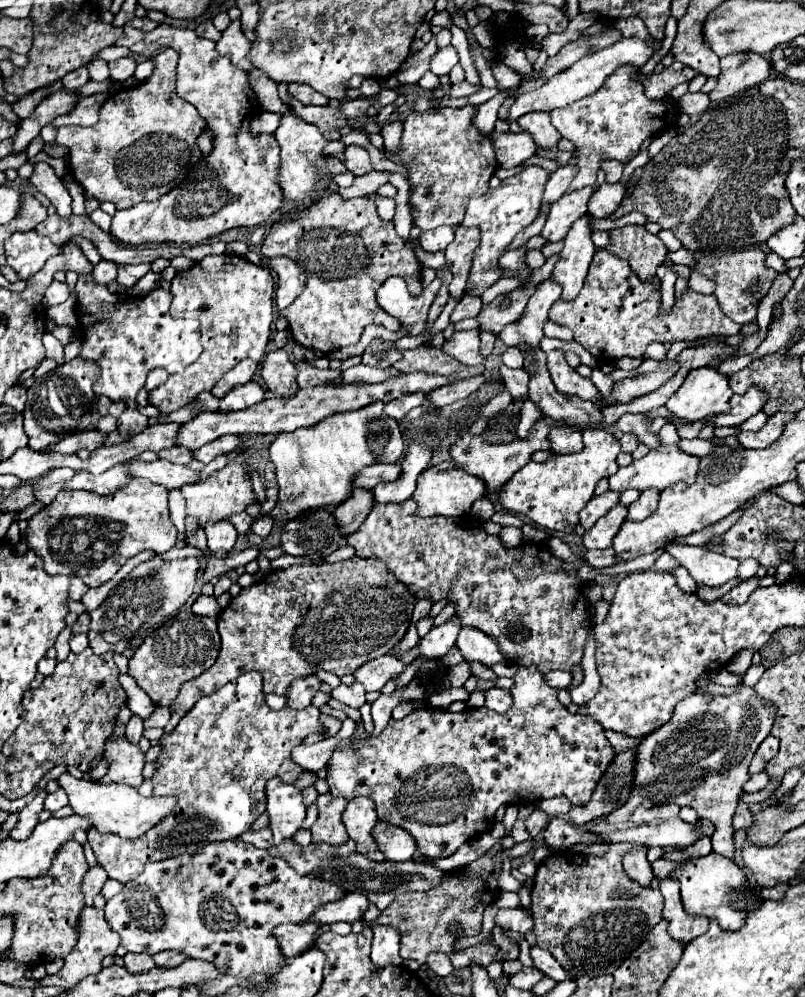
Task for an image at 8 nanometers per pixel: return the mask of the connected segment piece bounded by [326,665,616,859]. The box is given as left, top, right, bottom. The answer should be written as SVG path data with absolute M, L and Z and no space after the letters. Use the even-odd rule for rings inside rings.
M530 665L530 667L520 667L516 677L516 687L510 691L514 705L510 711L506 713L494 713L490 709L464 709L460 713L450 713L446 709L418 709L412 711L410 715L406 715L400 721L390 719L388 727L382 731L380 737L374 739L364 739L358 741L354 745L348 745L346 741L340 741L340 745L336 747L330 763L328 763L328 777L326 783L330 787L330 793L336 797L346 797L346 799L354 799L354 797L370 797L376 803L376 813L380 821L392 823L396 827L402 827L404 831L408 831L418 845L418 851L424 853L426 857L450 857L456 853L456 849L460 845L464 845L466 841L470 841L472 837L478 837L480 833L488 831L494 823L494 815L498 811L500 805L532 805L532 803L540 803L542 799L548 797L556 797L556 795L564 795L570 799L572 805L584 805L588 803L588 799L592 797L592 791L596 789L596 783L600 781L600 775L604 775L604 771L608 769L608 763L612 763L616 751L612 749L612 745L608 743L608 739L604 737L604 729L600 727L600 723L596 723L592 717L588 715L570 715L568 709L558 701L558 690L548 687L548 683L544 683L542 673Z

